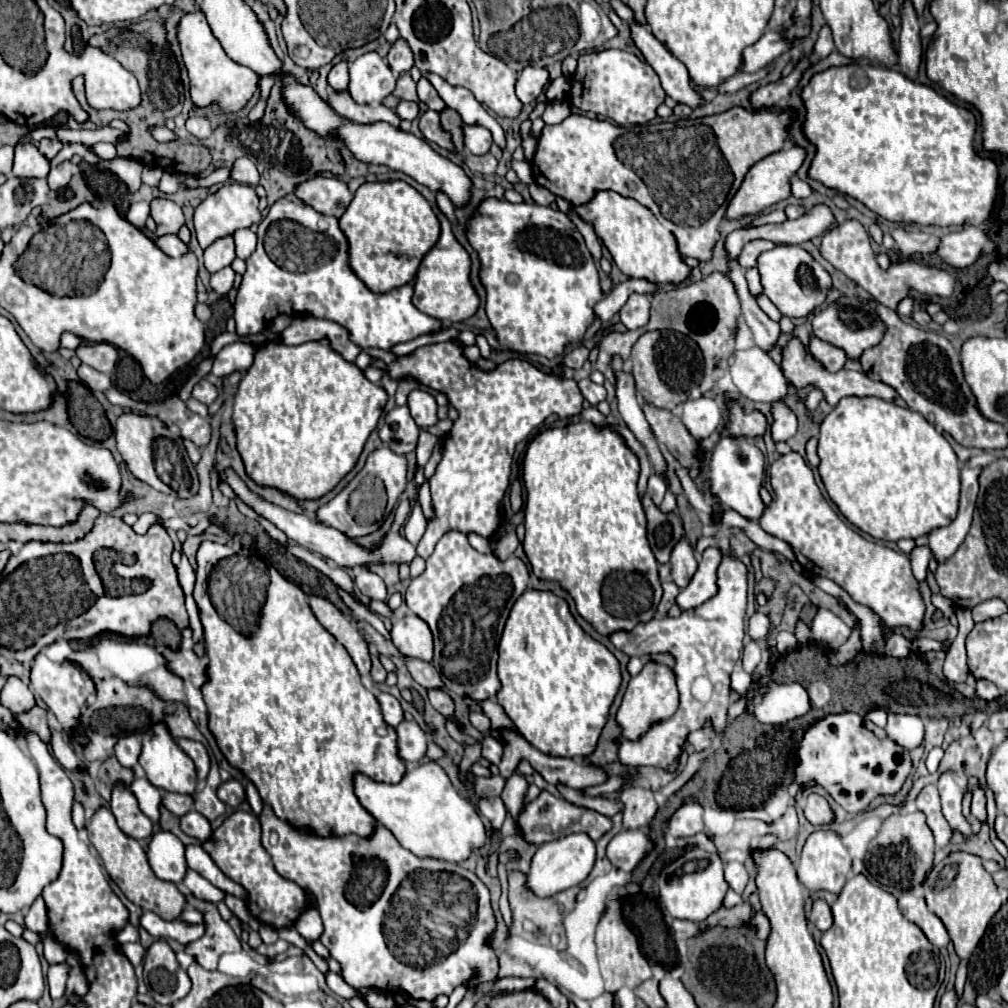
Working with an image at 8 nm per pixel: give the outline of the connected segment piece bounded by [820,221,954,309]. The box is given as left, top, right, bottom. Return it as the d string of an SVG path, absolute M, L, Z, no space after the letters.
M848 221L844 225L836 225L830 231L826 231L822 237L820 251L838 271L842 271L848 279L858 283L876 301L880 301L882 305L886 305L890 309L896 309L904 297L912 297L916 309L926 309L928 299L952 297L952 291L954 291L954 277L936 267L926 267L926 265L920 265L914 261L902 261L902 263L892 263L888 269L882 269L876 263L876 255L872 251L870 237L866 235L864 227L858 221Z

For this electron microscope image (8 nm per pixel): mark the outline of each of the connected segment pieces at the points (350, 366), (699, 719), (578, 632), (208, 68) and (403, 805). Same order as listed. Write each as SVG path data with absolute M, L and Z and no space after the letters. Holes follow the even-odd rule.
M328 339L306 341L302 345L274 341L266 343L266 347L258 347L252 367L238 385L232 413L238 451L246 465L246 473L256 483L292 493L296 499L322 497L356 465L368 435L378 425L386 401L388 395L384 387L370 383L356 363L346 361L330 347Z
M726 553L718 567L718 593L712 599L696 609L684 611L678 619L650 619L648 623L640 623L638 627L634 627L630 633L610 635L610 641L628 657L670 651L676 657L676 683L680 691L680 707L670 719L654 725L650 731L646 731L646 735L642 735L642 739L620 741L618 761L622 765L666 767L678 757L680 745L688 737L688 733L700 729L708 719L712 719L716 733L724 731L730 705L730 673L736 659L740 659L742 655L746 591L746 567L730 553ZM702 681L708 681L708 689L700 687Z
M526 589L516 599L502 631L498 655L498 679L502 689L496 697L522 737L550 757L588 757L596 749L600 731L608 719L608 709L622 681L618 659L602 643L584 633L562 597L540 589Z
M200 11L188 13L182 17L178 25L178 41L182 47L182 57L188 67L190 77L190 93L198 107L208 107L210 103L218 103L222 111L238 111L242 109L248 99L258 91L258 75L244 67L234 63L218 43L218 39L212 35L206 17Z
M422 763L406 771L398 783L380 783L364 773L354 775L354 793L360 805L394 833L402 847L418 857L434 857L450 863L468 859L472 847L482 847L486 831L474 807L454 789L444 769L434 763Z

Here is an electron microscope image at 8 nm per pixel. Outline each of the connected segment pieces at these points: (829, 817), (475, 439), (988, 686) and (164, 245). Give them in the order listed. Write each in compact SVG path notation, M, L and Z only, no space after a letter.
M810 793L804 805L804 815L812 825L828 825L834 823L834 811L828 801L816 793Z
M454 339L420 347L412 355L400 357L388 367L388 375L398 379L412 377L426 387L442 391L460 413L444 443L442 461L428 481L436 519L428 521L428 529L416 547L424 559L432 555L438 539L450 529L494 537L502 523L500 501L508 489L516 443L526 439L552 413L558 417L578 415L584 401L574 379L542 373L524 359L510 359L492 371L482 371L462 355Z
M984 679L976 681L976 693L978 693L978 697L984 699L984 701L994 701L994 699L998 699L998 697L1002 695L1002 693L998 691L998 687L994 687L994 683L984 681Z
M164 235L156 239L156 245L168 255L168 257L182 257L188 253L188 245L182 243L176 235Z

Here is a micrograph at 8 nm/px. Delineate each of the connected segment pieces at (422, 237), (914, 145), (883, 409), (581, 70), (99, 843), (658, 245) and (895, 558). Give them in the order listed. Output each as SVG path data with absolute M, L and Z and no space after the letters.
M404 181L364 183L354 193L340 227L350 243L350 265L374 293L386 293L416 277L420 261L440 237L440 221L432 205Z
M858 63L858 65L842 65L842 67L830 67L822 73L816 73L810 83L804 87L802 97L806 101L806 121L804 121L804 133L806 137L816 145L816 157L810 167L810 177L818 179L826 187L846 193L858 201L862 201L868 209L874 213L882 215L888 221L898 221L898 223L916 223L916 225L938 225L938 227L948 227L948 225L984 225L988 223L996 199L998 199L998 165L990 157L980 157L974 149L974 135L976 135L976 117L970 109L960 107L952 103L950 99L942 97L936 93L932 87L922 85L918 81L908 79L900 71L880 67L874 63Z
M846 397L846 399L840 399L840 403L822 419L820 423L820 435L818 435L818 457L820 457L820 477L822 477L822 483L830 495L830 499L838 505L840 513L852 523L856 525L860 531L872 535L874 539L882 539L882 541L898 541L898 539L918 539L926 533L930 533L932 529L936 527L942 527L942 525L948 525L956 513L958 513L958 495L960 495L960 465L958 465L958 459L956 459L956 453L954 449L950 447L950 443L944 439L942 433L938 433L934 429L932 423L928 423L920 413L912 411L912 409L906 409L906 407L900 407L896 403L890 403L890 401L884 401L884 399L878 399L878 397Z
M618 49L592 51L580 55L578 69L572 79L574 79L570 91L572 105L580 107L582 111L604 115L616 121L618 125L644 125L652 121L656 117L656 107L664 103L666 97L654 69L640 57Z
M100 807L90 823L86 825L86 831L88 831L88 839L90 843L94 845L94 849L98 851L102 863L104 863L104 869L108 871L110 879L122 889L122 893L138 907L142 907L144 911L152 911L156 915L160 915L162 919L166 921L174 921L180 917L182 913L182 907L184 907L184 895L176 889L174 883L166 883L162 879L158 879L148 863L148 857L146 857L146 851L142 849L142 845L132 839L132 837L126 837L118 825L116 825L116 819L112 815L110 809L106 807Z
M598 191L590 203L576 207L576 211L584 221L594 225L596 235L602 239L614 263L624 275L646 279L656 285L680 285L686 281L686 277L692 275L690 265L682 259L678 251L674 235L670 235L670 231L662 223L658 223L658 219L654 219L652 211L642 207L638 201L622 197L614 191Z
M798 453L782 455L770 465L770 485L774 499L758 521L766 533L786 541L804 569L836 581L856 603L870 607L884 625L884 639L896 627L922 629L926 605L918 591L918 581L912 575L908 555L868 541L850 529L822 497L810 467Z

